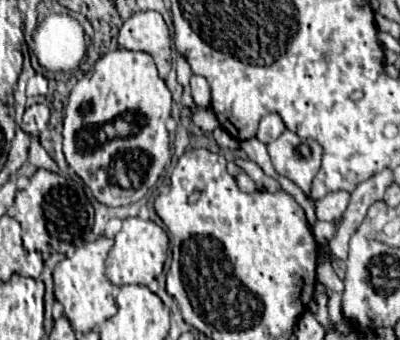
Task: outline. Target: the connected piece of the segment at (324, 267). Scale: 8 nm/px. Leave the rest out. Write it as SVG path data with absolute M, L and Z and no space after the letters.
M321 258L319 264L317 264L317 280L323 282L329 290L337 290L339 294L341 294L341 290L343 290L343 282L339 280L339 276L333 272L331 264L329 264L325 258Z

